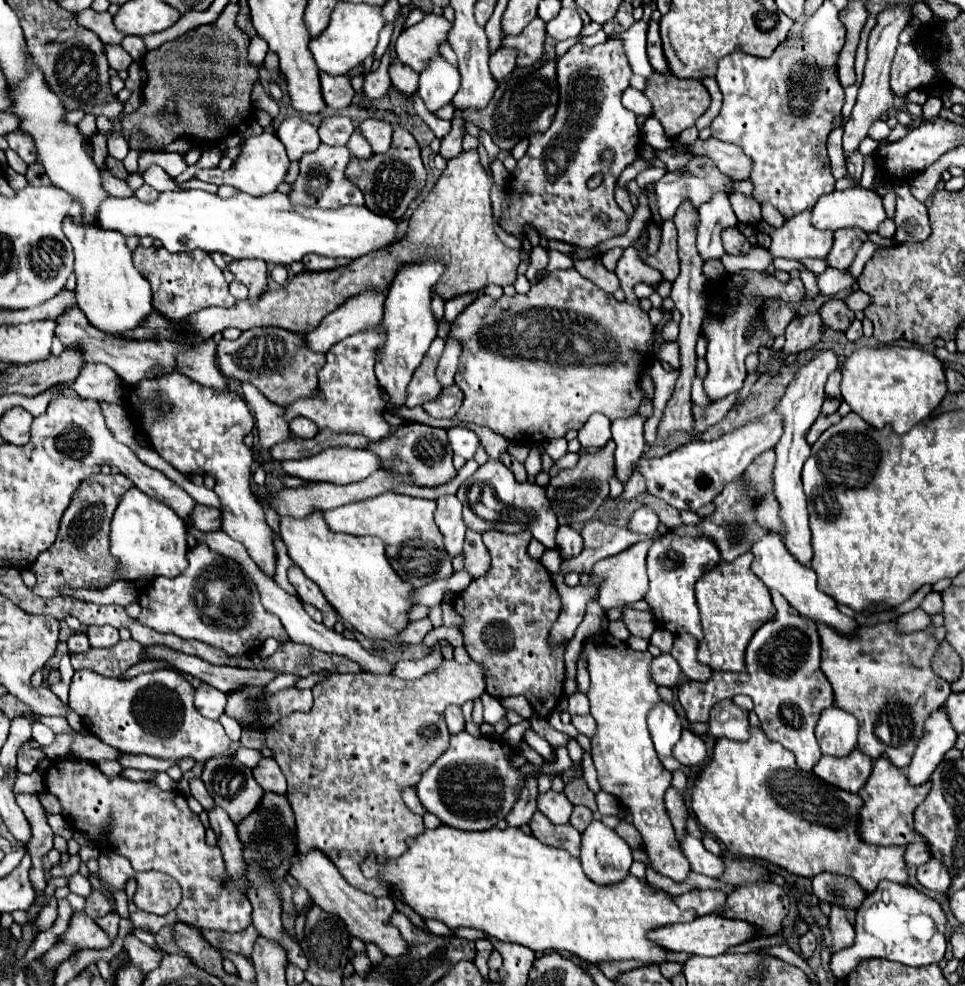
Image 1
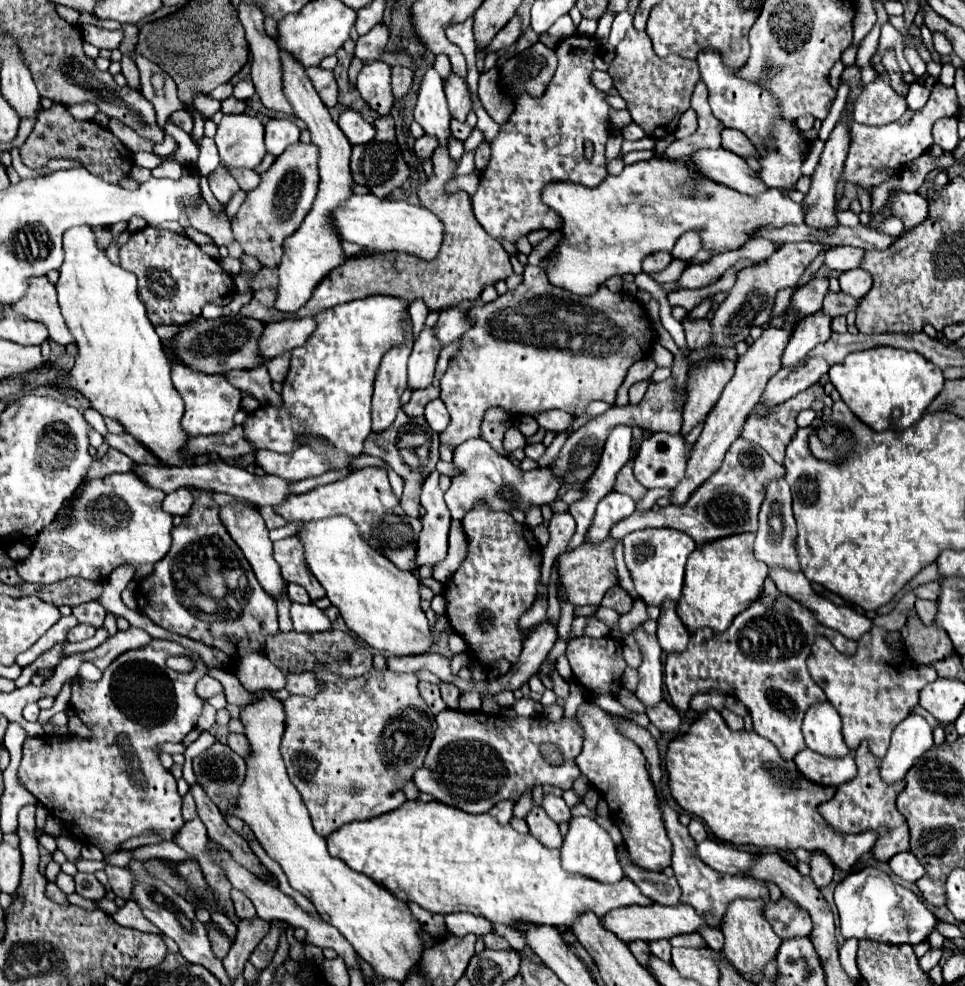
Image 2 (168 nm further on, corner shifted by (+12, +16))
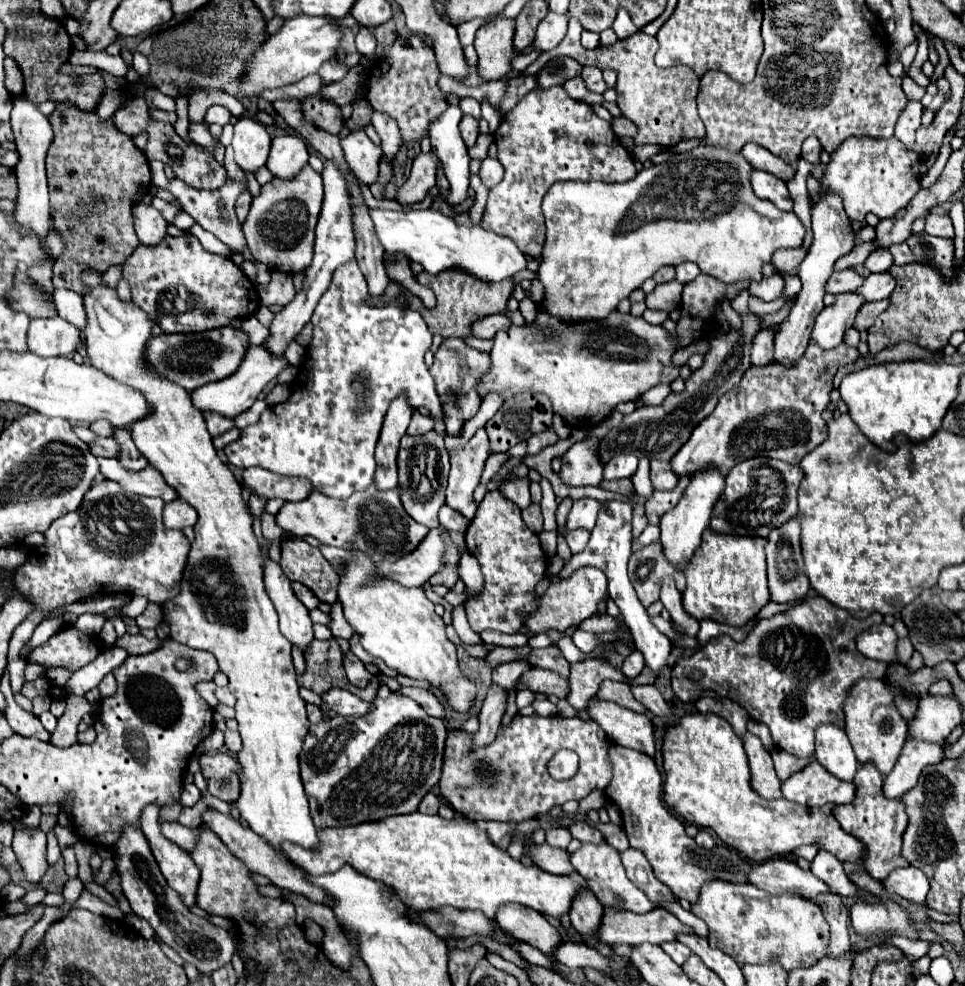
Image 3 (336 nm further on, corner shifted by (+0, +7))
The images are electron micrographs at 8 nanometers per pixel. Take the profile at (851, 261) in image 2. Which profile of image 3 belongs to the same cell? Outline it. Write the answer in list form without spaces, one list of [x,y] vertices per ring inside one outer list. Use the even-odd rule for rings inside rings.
[[[876,249],[864,261],[864,269],[868,273],[882,273],[882,271],[888,271],[892,265],[894,265],[894,259],[892,259],[888,249]]]

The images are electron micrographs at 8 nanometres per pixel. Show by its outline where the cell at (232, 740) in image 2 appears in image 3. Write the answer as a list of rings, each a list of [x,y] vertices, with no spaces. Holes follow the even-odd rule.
[[[226,729],[226,747],[230,749],[230,753],[238,753],[240,749],[242,749],[242,739],[240,739],[240,735],[238,735],[238,731],[230,731],[230,729]]]

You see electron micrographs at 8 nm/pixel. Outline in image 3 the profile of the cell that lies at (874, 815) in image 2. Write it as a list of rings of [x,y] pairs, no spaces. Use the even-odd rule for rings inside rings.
[[[870,761],[860,765],[856,777],[856,797],[848,805],[840,805],[834,809],[834,817],[842,825],[842,829],[856,839],[860,839],[866,845],[866,871],[878,879],[884,881],[896,867],[906,867],[908,861],[904,861],[900,849],[902,849],[902,835],[908,827],[908,815],[904,811],[904,803],[900,799],[888,799],[882,793],[882,775],[878,773],[876,765]]]

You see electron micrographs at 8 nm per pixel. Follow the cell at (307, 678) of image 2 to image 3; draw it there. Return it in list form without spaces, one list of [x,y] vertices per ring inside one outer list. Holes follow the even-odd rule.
[[[328,689],[322,695],[322,705],[324,713],[336,713],[336,715],[364,715],[370,707],[368,701],[358,699],[354,693],[348,689]]]

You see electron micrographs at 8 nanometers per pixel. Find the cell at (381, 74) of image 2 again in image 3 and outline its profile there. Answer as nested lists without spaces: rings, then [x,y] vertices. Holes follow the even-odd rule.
[[[374,113],[372,115],[372,125],[380,137],[380,145],[382,151],[388,159],[394,159],[398,153],[398,147],[402,143],[400,137],[400,129],[396,129],[396,121],[392,121],[392,117],[388,117],[388,113]]]

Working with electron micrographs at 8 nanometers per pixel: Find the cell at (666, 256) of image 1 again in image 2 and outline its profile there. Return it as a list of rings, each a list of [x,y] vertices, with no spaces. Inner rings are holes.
[[[656,252],[656,254],[652,254],[652,256],[648,256],[646,260],[644,260],[644,264],[642,264],[642,270],[646,272],[646,274],[654,274],[654,272],[662,272],[668,264],[672,262],[672,256],[670,256],[670,252]]]

